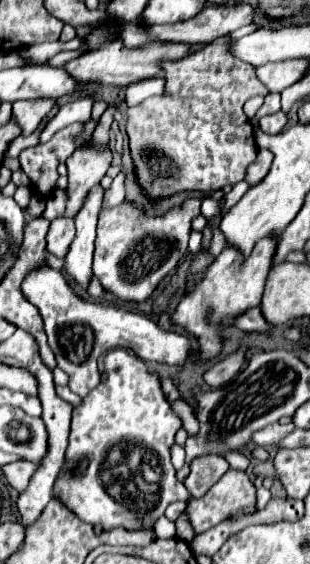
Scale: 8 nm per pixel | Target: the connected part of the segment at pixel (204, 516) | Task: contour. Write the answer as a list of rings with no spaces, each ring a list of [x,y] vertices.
[[[228,470],[226,474],[206,492],[202,498],[190,498],[187,502],[186,512],[195,534],[205,532],[205,529],[213,526],[216,519],[224,519],[224,511],[244,510],[244,512],[256,512],[256,498],[254,498],[255,486],[246,474],[234,474],[234,470]]]

